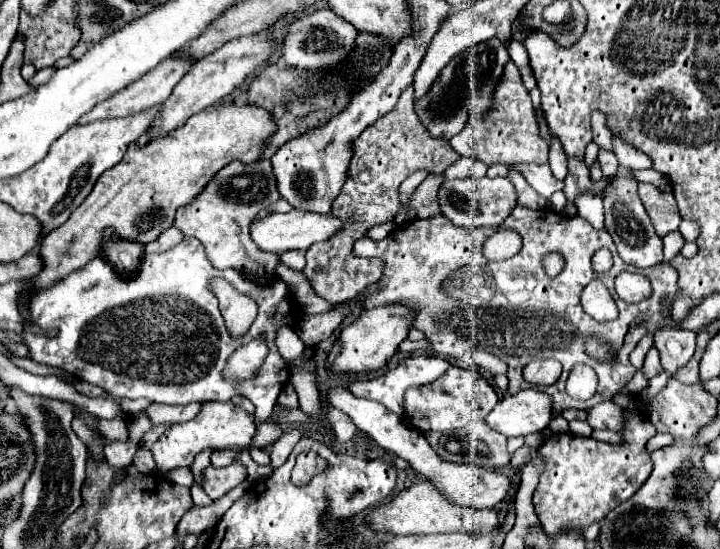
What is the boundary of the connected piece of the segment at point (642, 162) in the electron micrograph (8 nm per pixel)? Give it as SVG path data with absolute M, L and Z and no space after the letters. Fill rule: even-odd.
M612 135L612 145L614 145L614 155L618 157L618 163L620 167L624 169L650 169L652 167L652 161L640 151L636 149L634 145L624 145L622 137L614 137Z

